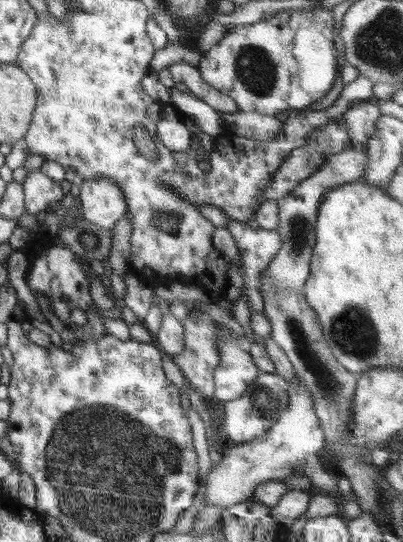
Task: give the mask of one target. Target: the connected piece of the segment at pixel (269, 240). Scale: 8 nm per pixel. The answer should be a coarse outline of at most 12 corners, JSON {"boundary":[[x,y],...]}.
{"boundary":[[232,218],[244,275],[259,277],[282,247],[278,230]]}

